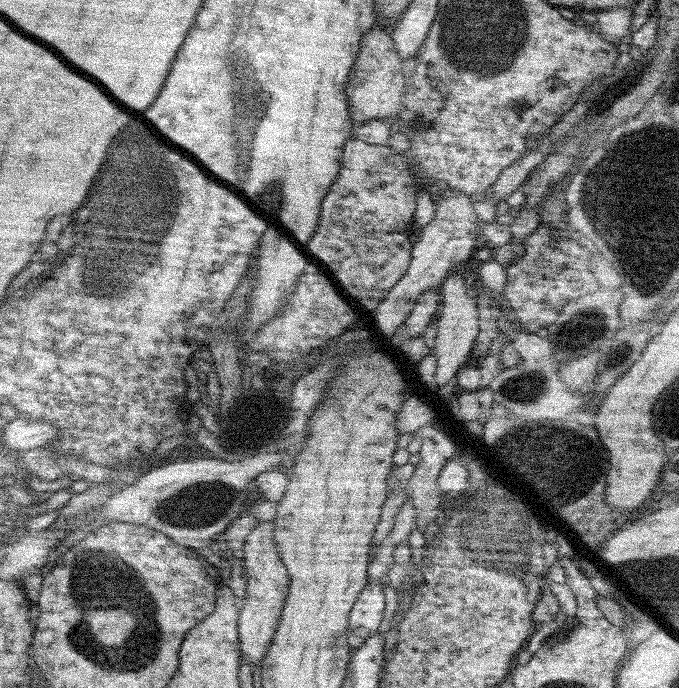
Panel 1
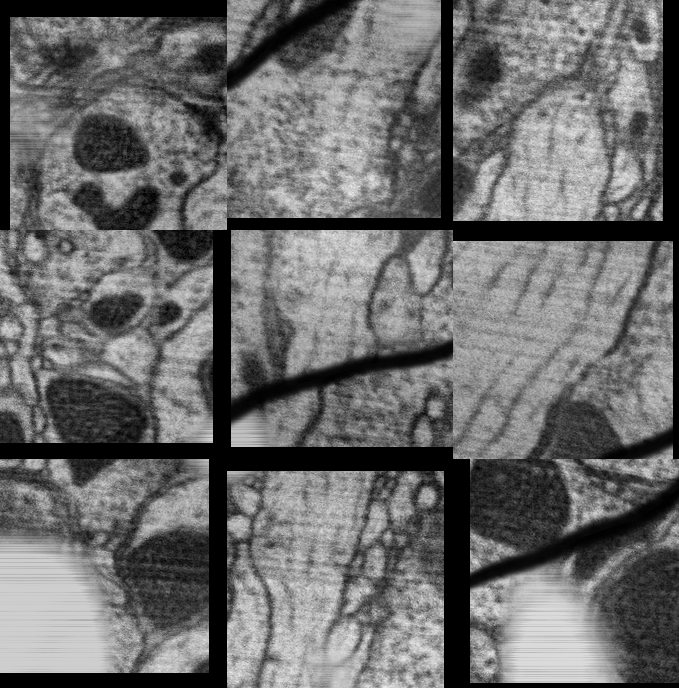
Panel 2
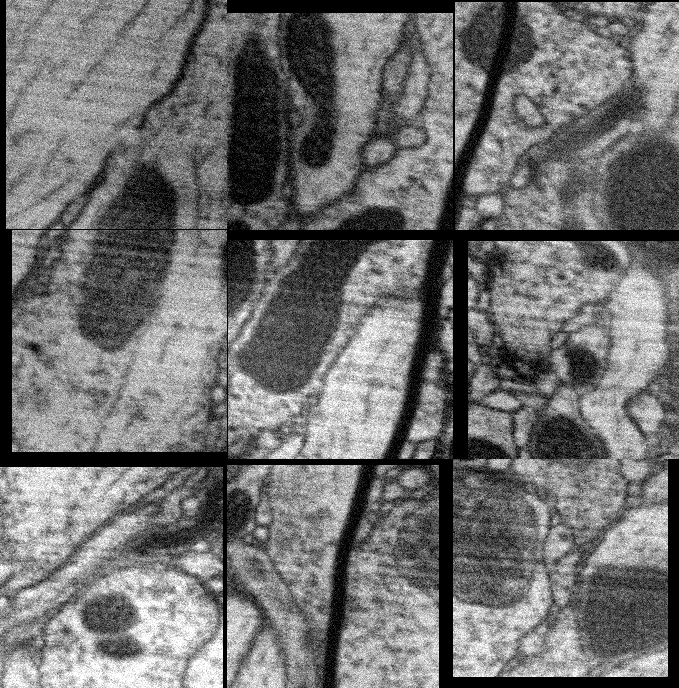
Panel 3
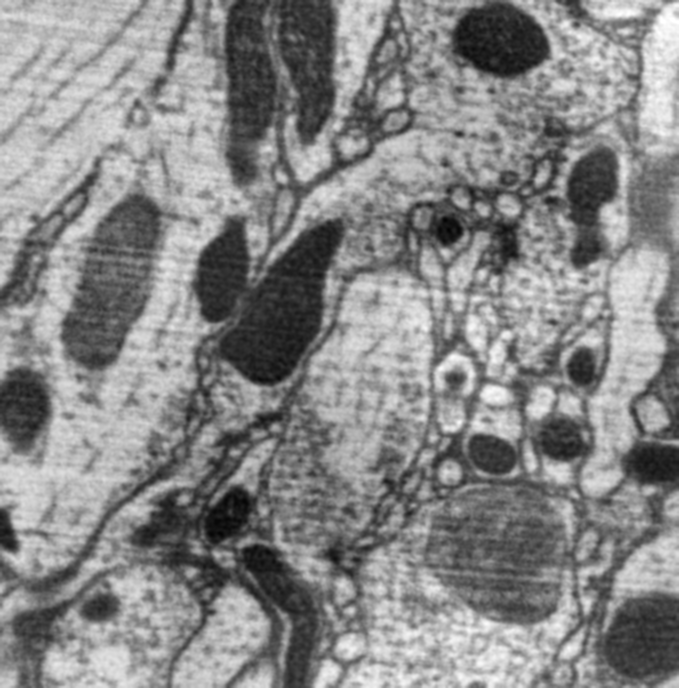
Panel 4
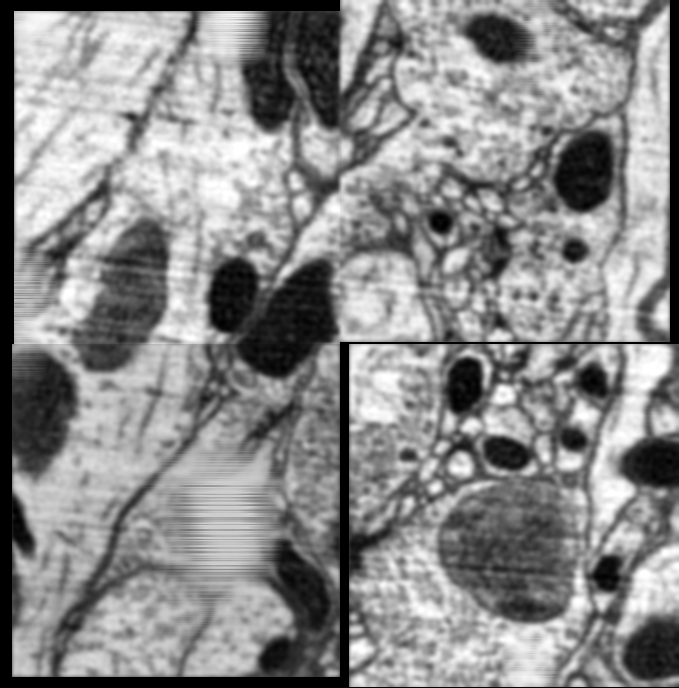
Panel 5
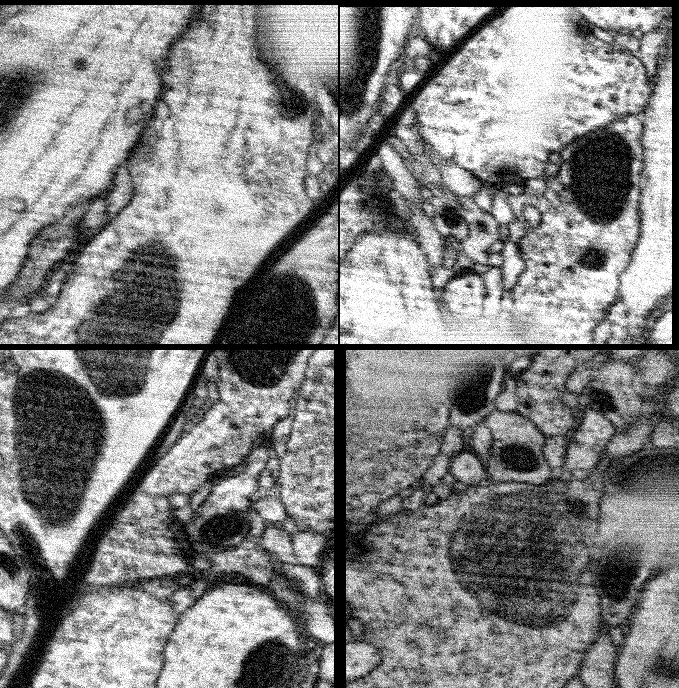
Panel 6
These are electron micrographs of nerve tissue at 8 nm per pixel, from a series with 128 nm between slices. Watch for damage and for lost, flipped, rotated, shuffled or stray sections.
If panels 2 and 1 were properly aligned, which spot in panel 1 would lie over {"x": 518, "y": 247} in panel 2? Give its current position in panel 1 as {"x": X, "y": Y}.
{"x": 58, "y": 7}

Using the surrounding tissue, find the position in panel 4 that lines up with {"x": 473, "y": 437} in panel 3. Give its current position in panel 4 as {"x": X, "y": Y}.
{"x": 474, "y": 429}

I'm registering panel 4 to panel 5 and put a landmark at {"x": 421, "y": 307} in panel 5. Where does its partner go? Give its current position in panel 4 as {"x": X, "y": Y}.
{"x": 431, "y": 310}

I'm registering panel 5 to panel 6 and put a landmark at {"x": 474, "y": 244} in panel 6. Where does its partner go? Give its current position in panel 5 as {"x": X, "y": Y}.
{"x": 464, "y": 239}

